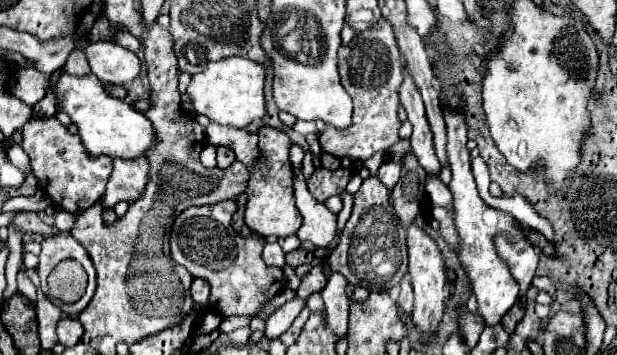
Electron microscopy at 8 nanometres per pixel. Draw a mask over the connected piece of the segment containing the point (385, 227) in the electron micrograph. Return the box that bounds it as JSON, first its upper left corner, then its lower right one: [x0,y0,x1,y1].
[328,176,408,292]

